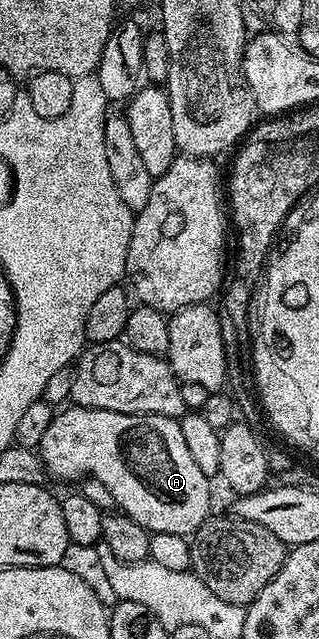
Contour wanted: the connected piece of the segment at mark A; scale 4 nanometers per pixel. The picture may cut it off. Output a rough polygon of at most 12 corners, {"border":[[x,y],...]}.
{"border":[[76,406],[39,449],[150,534],[189,538],[211,480],[177,420]]}

